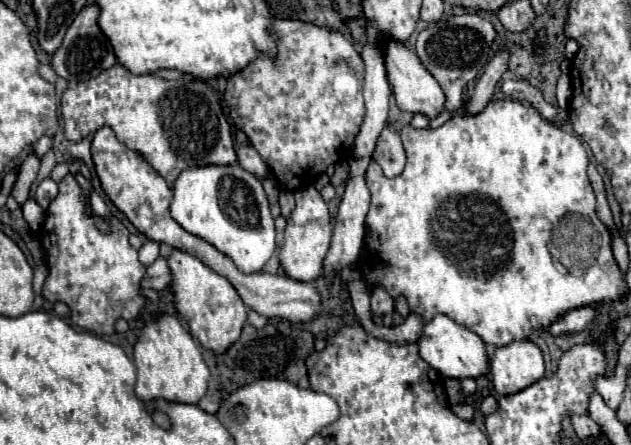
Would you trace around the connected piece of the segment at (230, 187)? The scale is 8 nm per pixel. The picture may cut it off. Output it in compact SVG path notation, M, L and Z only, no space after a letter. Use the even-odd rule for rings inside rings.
M204 165L188 167L180 173L170 203L172 219L188 233L208 241L220 253L228 255L236 267L244 273L258 273L272 257L274 243L274 219L270 217L268 199L260 179L234 165ZM244 183L244 187L242 187Z

